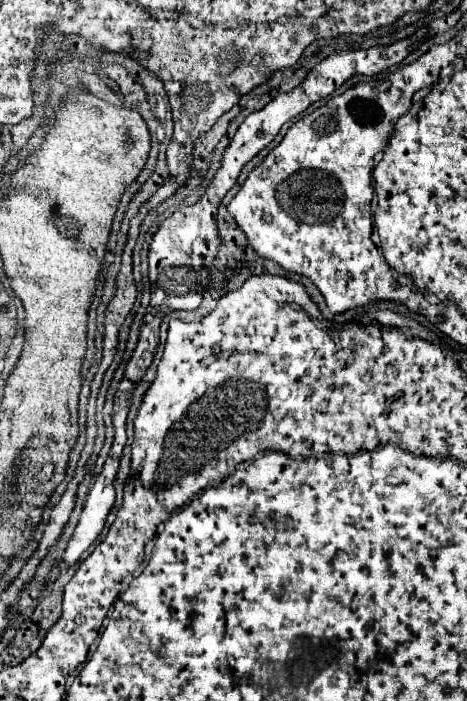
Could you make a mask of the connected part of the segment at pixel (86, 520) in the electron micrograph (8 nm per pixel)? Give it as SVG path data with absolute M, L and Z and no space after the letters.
M116 404L116 410L118 410L118 412L114 412L114 416L112 416L112 418L114 418L114 432L116 432L116 434L114 434L114 444L112 444L110 456L106 458L104 470L100 472L100 476L96 478L96 482L94 482L94 486L92 486L92 490L90 490L90 494L88 494L88 500L86 500L84 510L82 510L82 518L80 518L76 530L74 530L72 540L68 542L66 552L64 552L62 568L68 568L68 566L72 566L74 562L78 562L78 558L82 556L82 552L84 552L84 550L98 538L98 534L102 532L104 522L106 522L106 518L108 518L108 514L110 514L110 510L112 510L112 506L114 506L114 500L116 500L114 480L116 480L116 474L118 474L122 450L124 450L124 446L126 446L126 418L128 418L128 412L122 412L122 410L126 410L126 404L120 404L120 408L118 408L118 404Z

